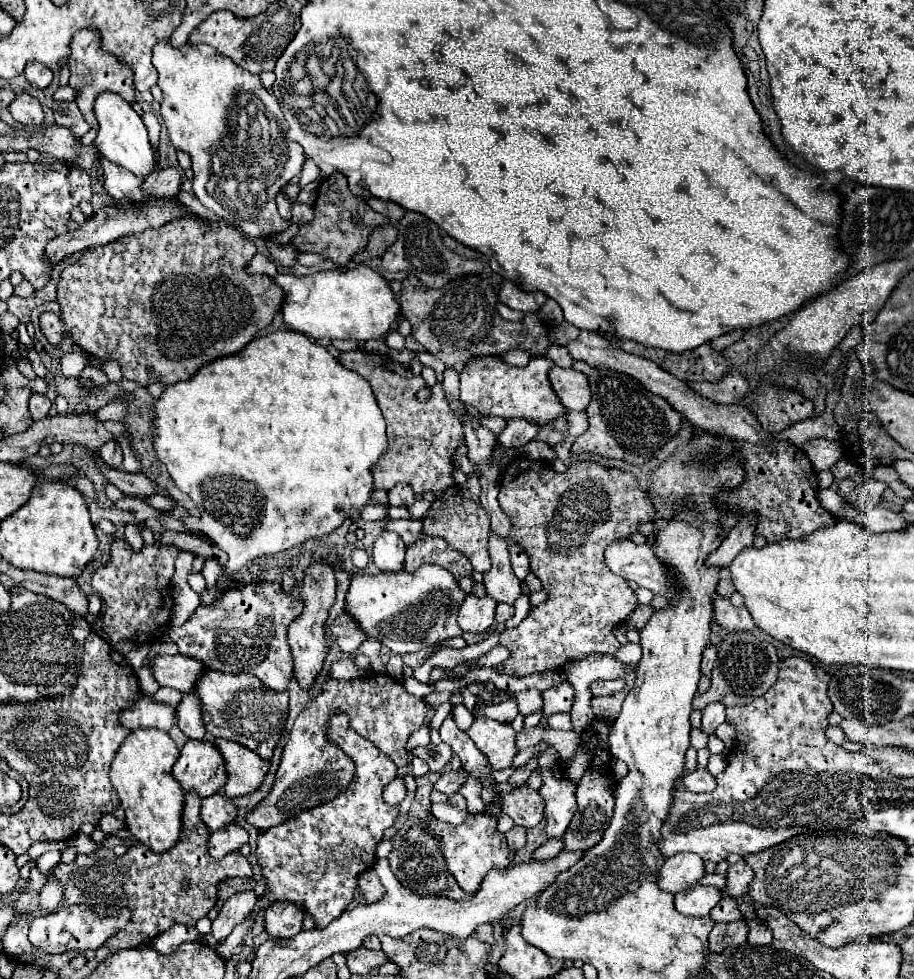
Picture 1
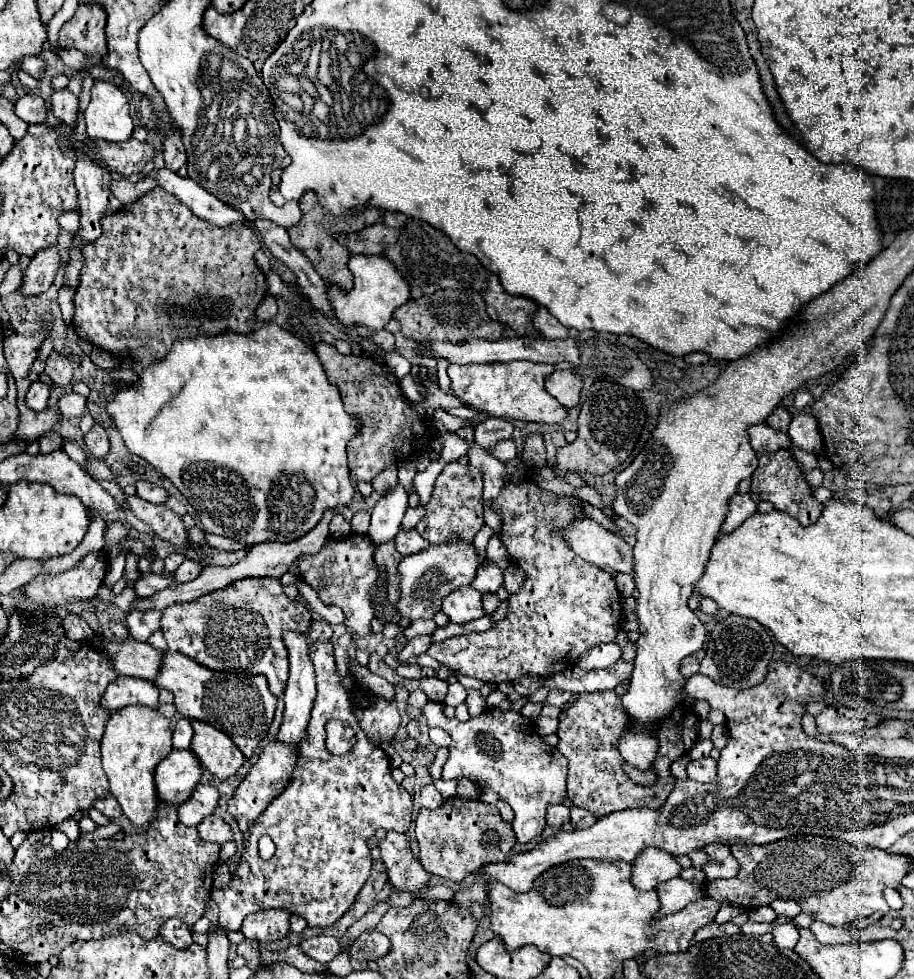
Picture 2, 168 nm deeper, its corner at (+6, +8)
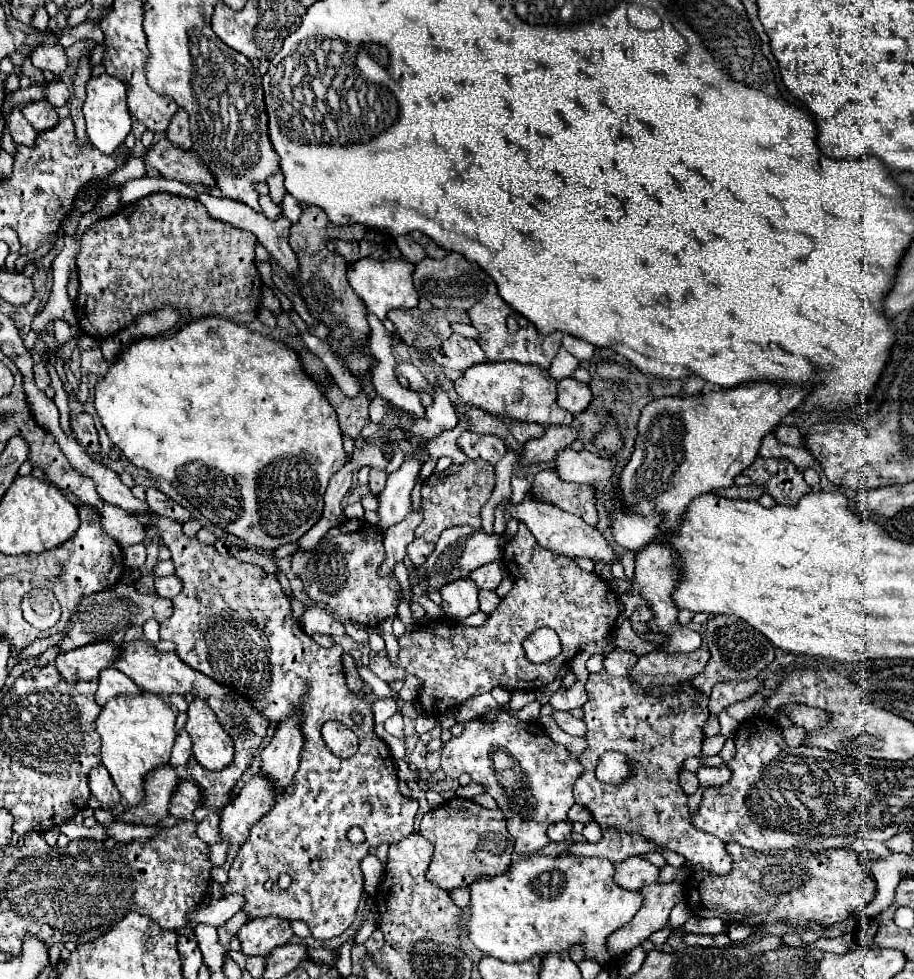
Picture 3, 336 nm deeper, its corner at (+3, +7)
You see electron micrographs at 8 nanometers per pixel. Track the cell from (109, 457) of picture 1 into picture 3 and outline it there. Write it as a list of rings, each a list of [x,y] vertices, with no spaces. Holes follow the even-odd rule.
[[[85,412],[71,414],[71,430],[73,436],[79,436],[79,444],[85,448],[85,452],[89,454],[97,454],[99,452],[99,438],[97,438],[97,430],[93,426],[93,418]]]

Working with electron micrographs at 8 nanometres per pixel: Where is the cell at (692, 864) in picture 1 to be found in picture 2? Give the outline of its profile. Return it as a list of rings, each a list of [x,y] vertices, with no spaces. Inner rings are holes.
[[[650,847],[650,849],[644,849],[640,857],[636,857],[632,871],[634,871],[632,883],[638,889],[646,891],[646,889],[656,889],[660,883],[678,877],[682,871],[682,865],[676,861],[672,853]]]

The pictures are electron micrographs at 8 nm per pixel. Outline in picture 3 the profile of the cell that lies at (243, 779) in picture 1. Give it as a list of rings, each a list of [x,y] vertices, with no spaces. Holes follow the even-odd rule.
[[[195,698],[191,704],[189,704],[189,710],[187,710],[187,724],[185,724],[185,730],[189,732],[191,736],[191,742],[193,742],[193,754],[197,758],[197,762],[207,768],[207,770],[223,770],[225,766],[229,766],[231,758],[233,758],[233,740],[231,736],[223,730],[217,714],[213,714],[213,710],[207,706],[205,700],[201,698]]]

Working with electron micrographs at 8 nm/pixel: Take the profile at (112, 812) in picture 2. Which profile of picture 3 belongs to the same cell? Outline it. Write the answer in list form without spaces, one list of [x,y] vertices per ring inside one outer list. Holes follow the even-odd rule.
[[[103,764],[91,768],[89,772],[89,788],[91,788],[91,794],[105,806],[109,808],[111,804],[119,804],[119,792],[111,780],[111,776],[107,774],[107,768]]]

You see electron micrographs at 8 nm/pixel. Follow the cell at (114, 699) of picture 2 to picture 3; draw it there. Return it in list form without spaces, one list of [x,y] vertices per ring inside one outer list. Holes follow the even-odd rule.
[[[105,668],[99,674],[99,688],[95,692],[95,702],[103,706],[103,702],[107,702],[107,698],[115,694],[141,694],[141,690],[123,672],[115,668]]]

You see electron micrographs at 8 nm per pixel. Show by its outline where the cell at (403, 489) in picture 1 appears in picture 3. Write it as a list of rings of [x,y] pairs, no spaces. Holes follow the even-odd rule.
[[[371,468],[371,474],[369,474],[369,490],[373,494],[379,494],[383,490],[387,482],[387,472],[385,470],[377,470],[377,468]]]

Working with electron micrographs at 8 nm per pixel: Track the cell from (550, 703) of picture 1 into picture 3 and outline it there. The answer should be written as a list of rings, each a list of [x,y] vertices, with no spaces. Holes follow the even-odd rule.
[[[581,670],[575,674],[575,684],[571,688],[560,688],[551,696],[549,704],[555,708],[555,710],[563,710],[563,712],[569,712],[569,710],[575,710],[575,708],[581,708],[585,702],[587,702],[587,692],[585,692],[585,680],[587,680],[589,672],[587,670]]]

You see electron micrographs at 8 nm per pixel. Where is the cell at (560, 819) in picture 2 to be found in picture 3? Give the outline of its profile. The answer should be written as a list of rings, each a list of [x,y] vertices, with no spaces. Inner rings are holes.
[[[557,822],[547,830],[551,842],[565,842],[571,838],[571,822]]]

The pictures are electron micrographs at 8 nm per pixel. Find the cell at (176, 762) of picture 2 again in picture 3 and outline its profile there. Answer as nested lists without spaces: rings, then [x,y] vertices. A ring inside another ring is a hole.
[[[167,764],[145,776],[145,798],[139,806],[127,806],[127,810],[115,816],[119,822],[127,824],[145,824],[153,826],[167,818],[169,814],[169,798],[175,792],[177,774]]]

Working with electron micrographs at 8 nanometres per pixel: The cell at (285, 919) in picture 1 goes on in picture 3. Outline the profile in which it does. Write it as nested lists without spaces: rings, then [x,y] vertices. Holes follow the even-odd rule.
[[[255,918],[237,932],[245,956],[265,956],[275,946],[287,944],[291,936],[293,930],[283,918]]]

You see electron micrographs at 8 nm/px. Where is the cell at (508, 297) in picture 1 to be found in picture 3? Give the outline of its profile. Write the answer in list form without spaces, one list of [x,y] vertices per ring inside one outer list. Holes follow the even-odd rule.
[[[491,282],[487,286],[487,294],[481,302],[477,302],[471,310],[467,310],[467,316],[471,320],[471,326],[477,328],[479,336],[477,336],[477,342],[479,346],[483,348],[485,356],[487,356],[487,362],[503,362],[503,360],[517,360],[517,362],[523,362],[523,364],[537,364],[541,368],[549,368],[551,366],[551,360],[557,356],[559,352],[559,346],[561,346],[561,338],[563,334],[561,332],[553,332],[549,336],[541,336],[537,334],[535,326],[523,318],[521,314],[513,312],[511,306],[497,294],[497,286]],[[513,316],[519,324],[519,332],[517,334],[509,334],[507,332],[507,326],[505,326],[505,320]]]

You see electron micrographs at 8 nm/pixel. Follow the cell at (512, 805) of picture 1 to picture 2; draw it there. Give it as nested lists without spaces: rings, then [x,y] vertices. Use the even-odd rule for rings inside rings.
[[[426,703],[422,715],[428,719],[428,727],[442,727],[452,735],[452,745],[448,747],[450,757],[442,767],[442,779],[476,779],[496,791],[514,811],[512,829],[518,843],[528,843],[540,837],[546,827],[546,805],[562,803],[566,795],[566,757],[546,743],[534,729],[534,723],[520,713],[486,709],[478,717],[468,721],[448,719],[444,715],[442,703]]]

